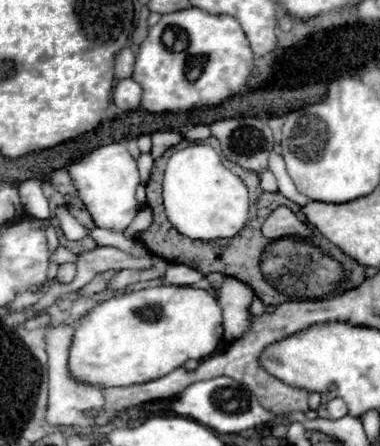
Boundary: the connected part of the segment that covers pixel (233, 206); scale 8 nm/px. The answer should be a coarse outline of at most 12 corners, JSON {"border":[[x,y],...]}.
{"border":[[206,143],[170,155],[162,199],[190,239],[234,237],[246,185]]}

